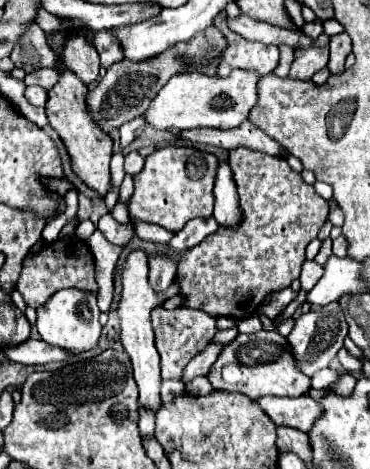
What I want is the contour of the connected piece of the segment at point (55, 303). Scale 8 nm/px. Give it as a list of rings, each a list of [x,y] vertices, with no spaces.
[[[77,288],[59,290],[45,306],[37,308],[37,330],[43,342],[63,348],[71,354],[83,354],[87,350],[93,350],[99,344],[99,338],[101,338],[99,314],[101,312],[93,294],[81,292]]]

